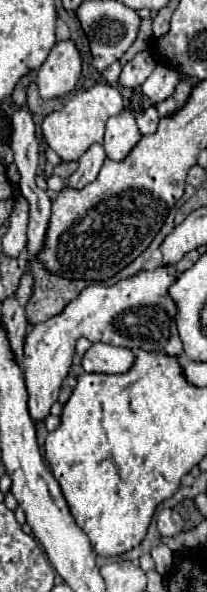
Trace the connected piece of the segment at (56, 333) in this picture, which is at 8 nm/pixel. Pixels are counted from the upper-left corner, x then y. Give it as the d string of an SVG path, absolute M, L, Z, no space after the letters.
M175 264L157 266L153 270L139 270L113 286L91 284L71 300L63 312L47 322L35 324L25 336L25 354L21 366L25 368L25 384L29 392L29 414L33 420L49 416L51 404L57 400L63 380L71 370L75 344L83 336L91 342L107 342L131 350L163 352L173 358L183 356L183 344L177 334L177 306L169 298L169 286L179 276Z

